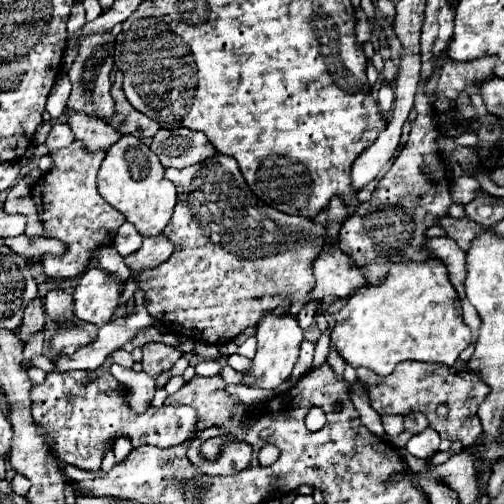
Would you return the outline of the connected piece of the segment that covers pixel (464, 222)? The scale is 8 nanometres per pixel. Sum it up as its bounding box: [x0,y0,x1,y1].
[439,216,485,252]

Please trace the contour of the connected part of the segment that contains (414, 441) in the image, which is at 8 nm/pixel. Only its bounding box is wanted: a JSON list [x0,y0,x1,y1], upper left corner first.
[407,428,439,460]

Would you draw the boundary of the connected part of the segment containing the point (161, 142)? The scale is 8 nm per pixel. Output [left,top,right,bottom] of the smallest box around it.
[151,128,217,168]

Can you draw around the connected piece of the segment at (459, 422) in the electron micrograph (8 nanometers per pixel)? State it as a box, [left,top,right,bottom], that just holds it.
[359,360,489,446]

